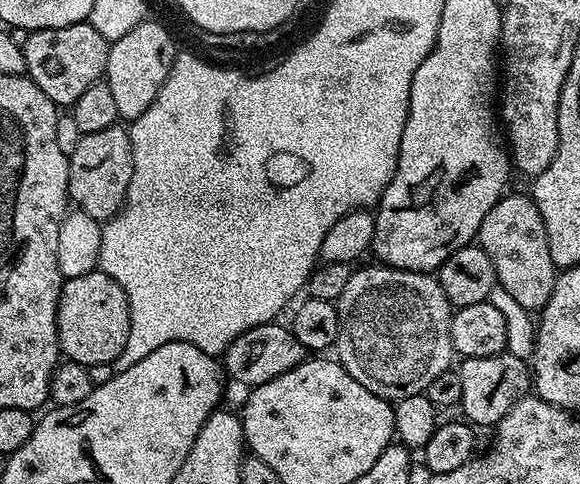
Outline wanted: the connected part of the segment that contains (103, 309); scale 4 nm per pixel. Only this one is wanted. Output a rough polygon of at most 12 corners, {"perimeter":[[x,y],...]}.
{"perimeter":[[99,271],[65,280],[60,352],[113,364],[130,339],[124,289]]}

